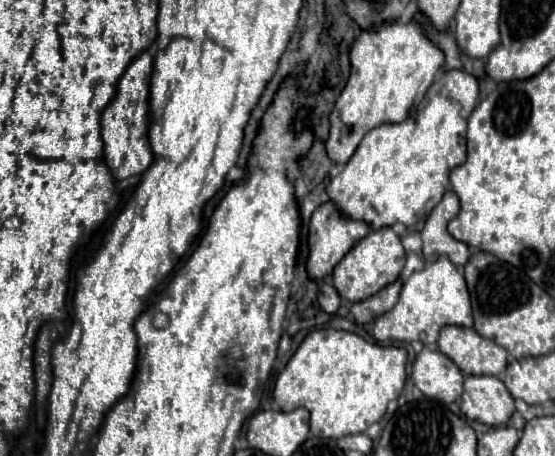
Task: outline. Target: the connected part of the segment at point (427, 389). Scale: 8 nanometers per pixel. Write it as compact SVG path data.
M424 347L412 363L412 381L426 397L452 403L462 395L464 375L444 353Z

